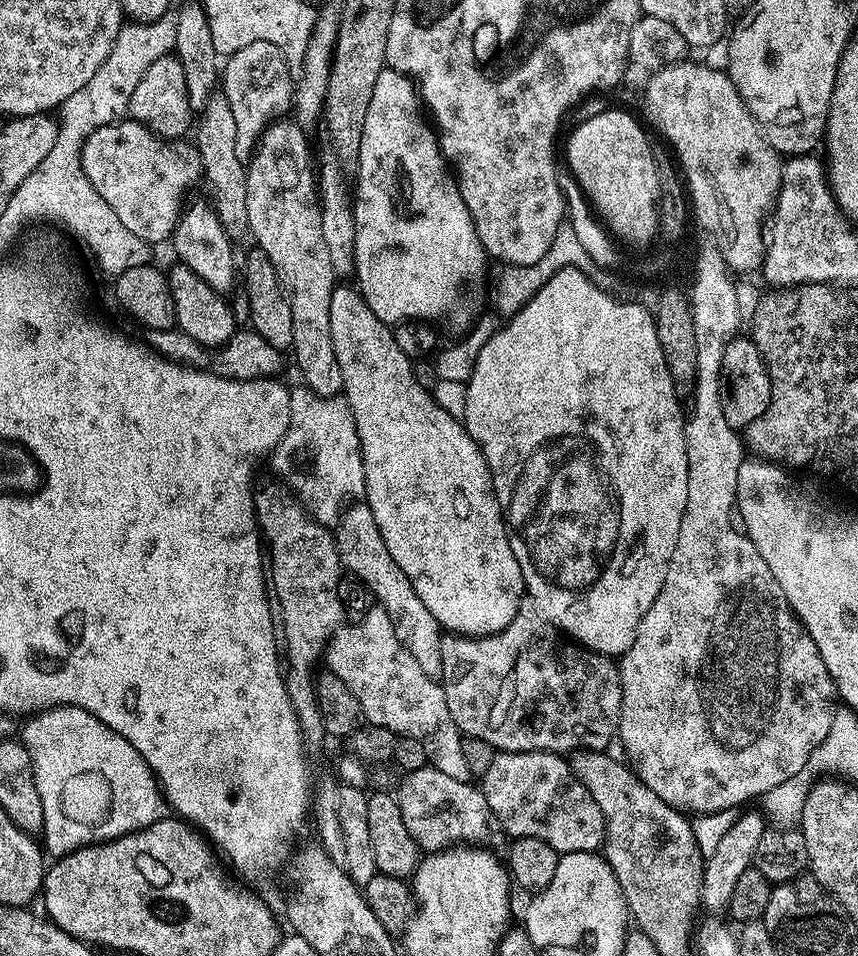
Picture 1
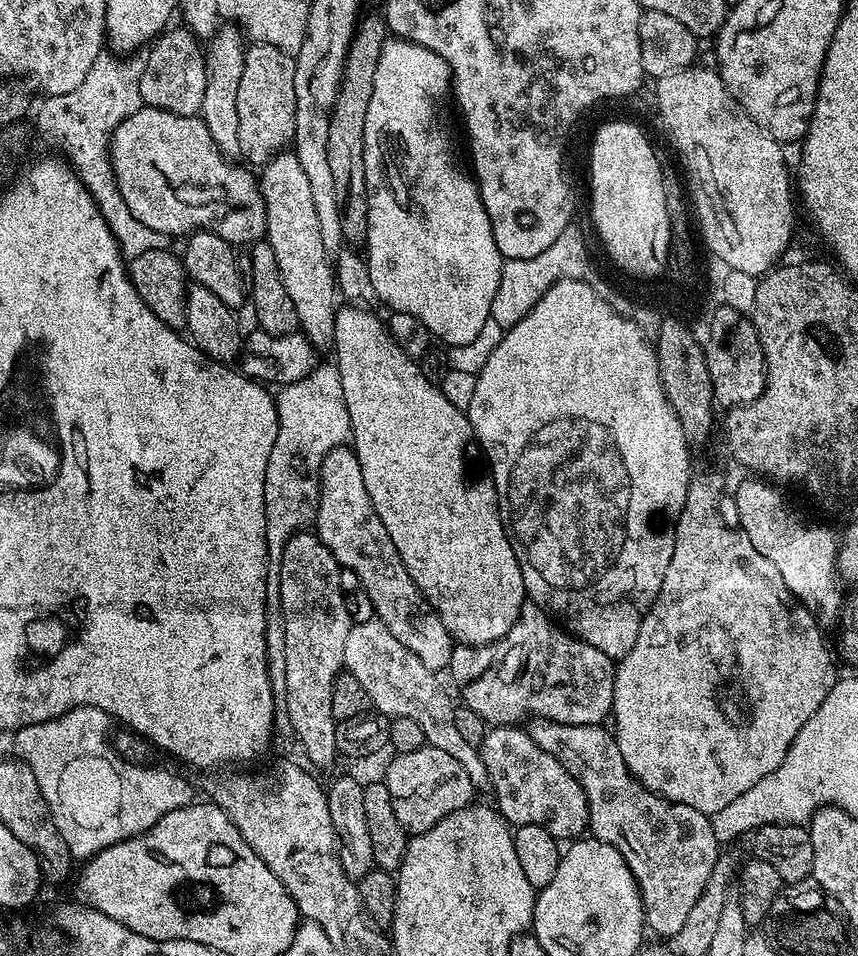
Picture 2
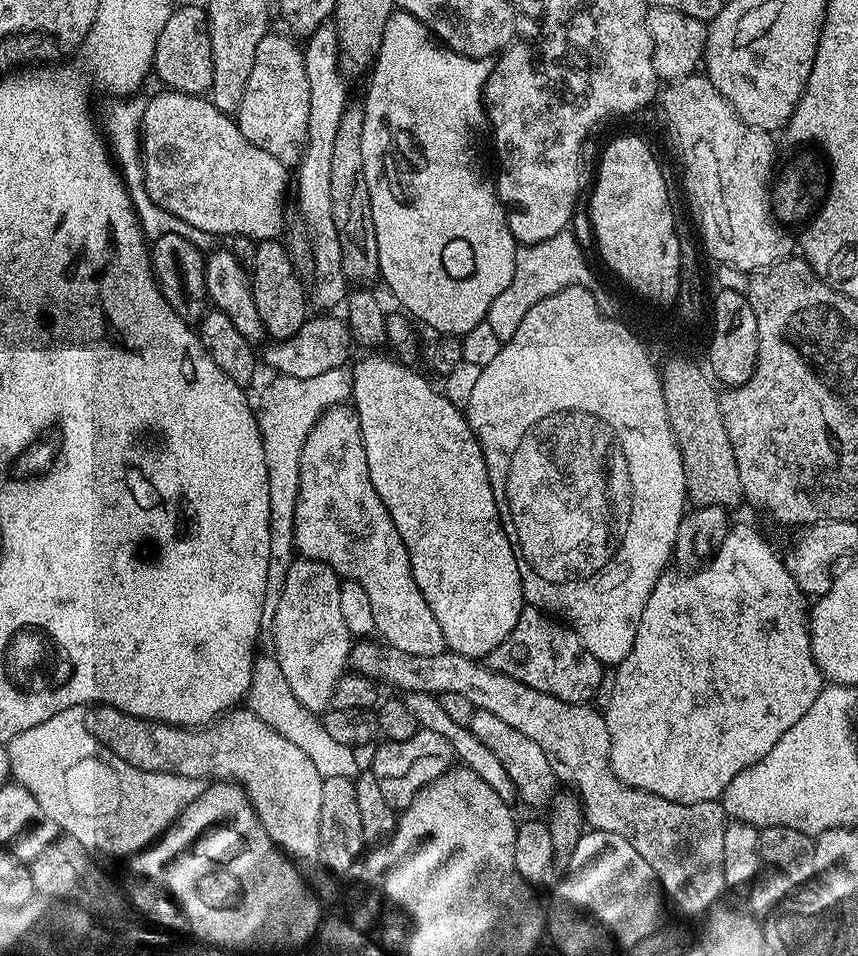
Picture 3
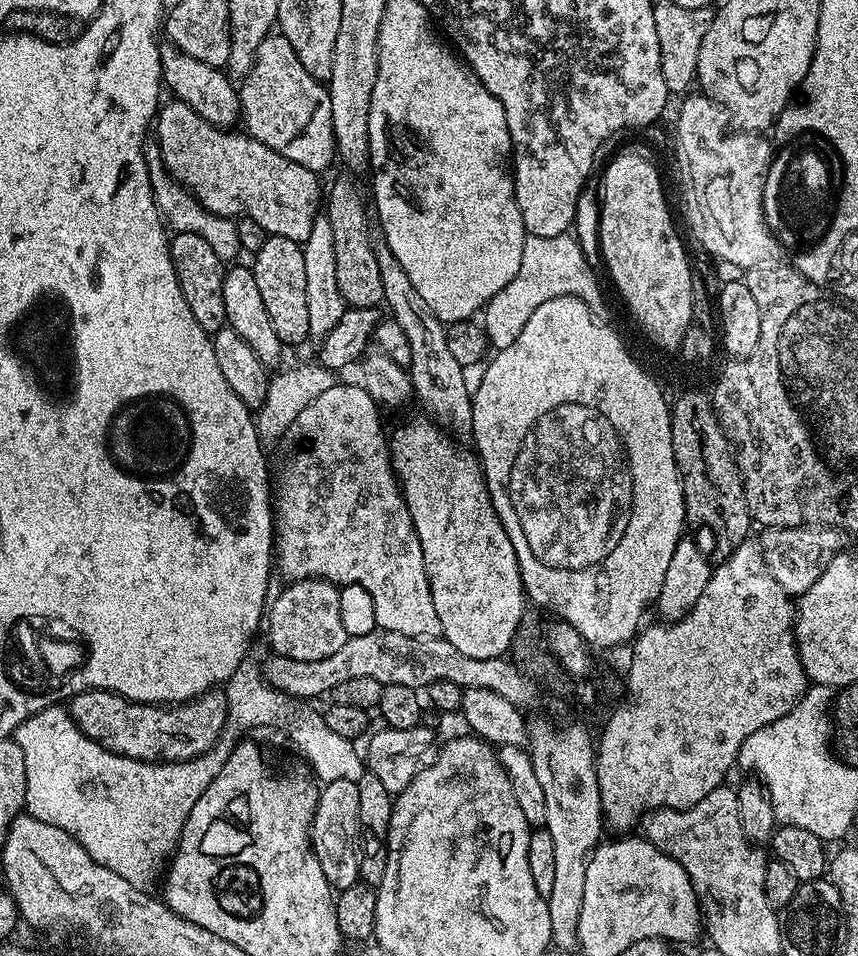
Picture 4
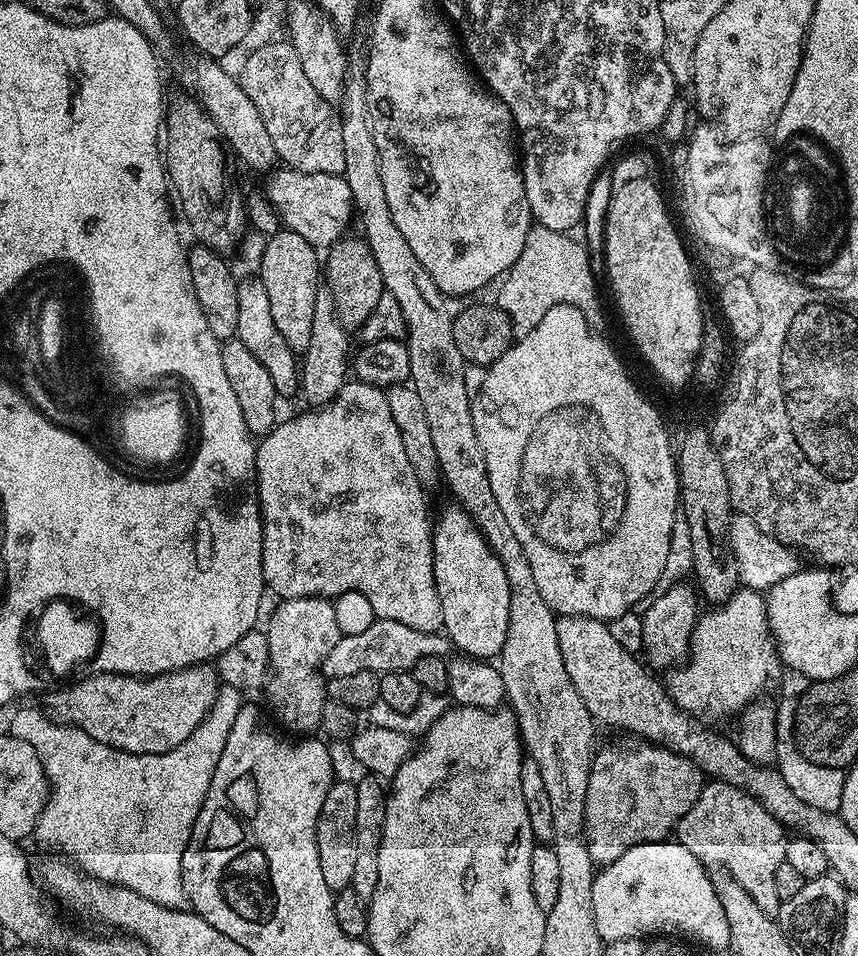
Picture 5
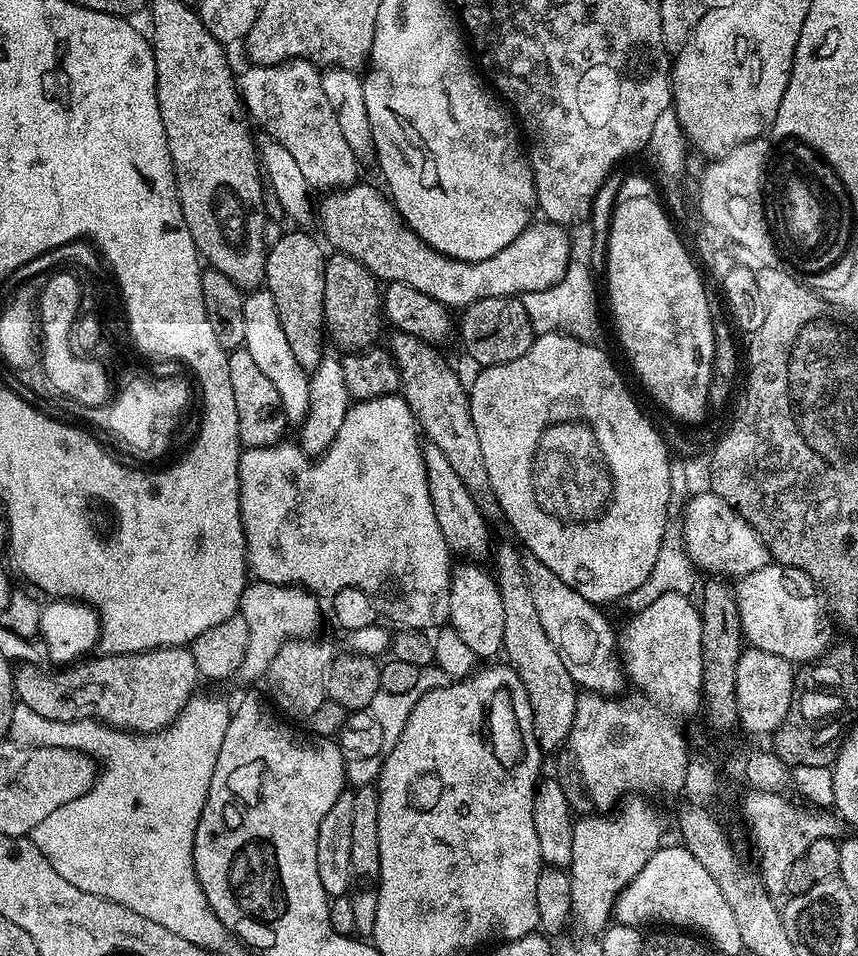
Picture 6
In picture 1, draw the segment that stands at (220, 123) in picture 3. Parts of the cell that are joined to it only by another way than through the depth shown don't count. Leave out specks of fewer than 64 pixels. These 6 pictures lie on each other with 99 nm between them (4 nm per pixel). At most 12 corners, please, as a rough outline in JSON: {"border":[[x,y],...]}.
{"border":[[125,118],[94,130],[86,178],[126,230],[171,241],[202,180],[191,143]]}

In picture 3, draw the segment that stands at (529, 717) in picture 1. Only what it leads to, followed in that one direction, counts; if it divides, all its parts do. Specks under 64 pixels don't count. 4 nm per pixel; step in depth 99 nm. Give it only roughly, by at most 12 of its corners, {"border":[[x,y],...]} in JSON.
{"border":[[529,604],[486,660],[572,703],[591,701],[600,660]]}

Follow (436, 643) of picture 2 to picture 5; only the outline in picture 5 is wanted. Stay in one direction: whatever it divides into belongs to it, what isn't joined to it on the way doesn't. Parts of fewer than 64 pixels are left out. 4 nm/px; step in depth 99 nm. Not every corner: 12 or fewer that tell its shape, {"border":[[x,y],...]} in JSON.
{"border":[[352,378],[256,446],[265,589],[440,632],[426,489]]}

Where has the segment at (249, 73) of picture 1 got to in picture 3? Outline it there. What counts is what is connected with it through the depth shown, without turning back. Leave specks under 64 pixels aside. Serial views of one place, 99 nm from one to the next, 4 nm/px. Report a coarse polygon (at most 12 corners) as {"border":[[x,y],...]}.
{"border":[[269,34],[234,119],[296,166],[310,126],[301,45]]}

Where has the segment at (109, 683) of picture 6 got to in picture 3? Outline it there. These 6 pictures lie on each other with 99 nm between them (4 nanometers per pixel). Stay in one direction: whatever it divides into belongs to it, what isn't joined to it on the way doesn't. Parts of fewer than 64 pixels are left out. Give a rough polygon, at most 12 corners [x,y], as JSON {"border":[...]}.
{"border":[[247,707],[202,728],[89,711],[138,770],[231,782],[300,866],[319,863],[324,779]]}

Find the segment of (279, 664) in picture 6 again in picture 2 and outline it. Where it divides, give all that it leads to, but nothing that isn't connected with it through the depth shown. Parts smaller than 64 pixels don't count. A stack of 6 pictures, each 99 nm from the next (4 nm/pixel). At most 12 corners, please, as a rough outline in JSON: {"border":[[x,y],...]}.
{"border":[[281,576],[291,731],[337,759],[347,635],[336,576]]}

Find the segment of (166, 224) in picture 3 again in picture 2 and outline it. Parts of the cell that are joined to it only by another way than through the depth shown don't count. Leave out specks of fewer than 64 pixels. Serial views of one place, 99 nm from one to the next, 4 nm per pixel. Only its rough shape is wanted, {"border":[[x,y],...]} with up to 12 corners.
{"border":[[105,50],[37,130],[94,198],[128,258],[163,248],[112,174],[114,130],[142,107],[145,57]]}

